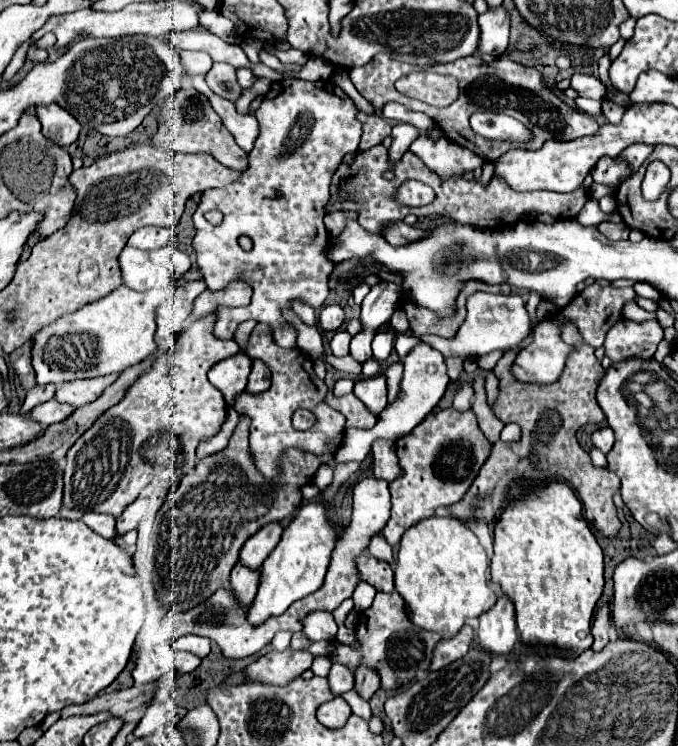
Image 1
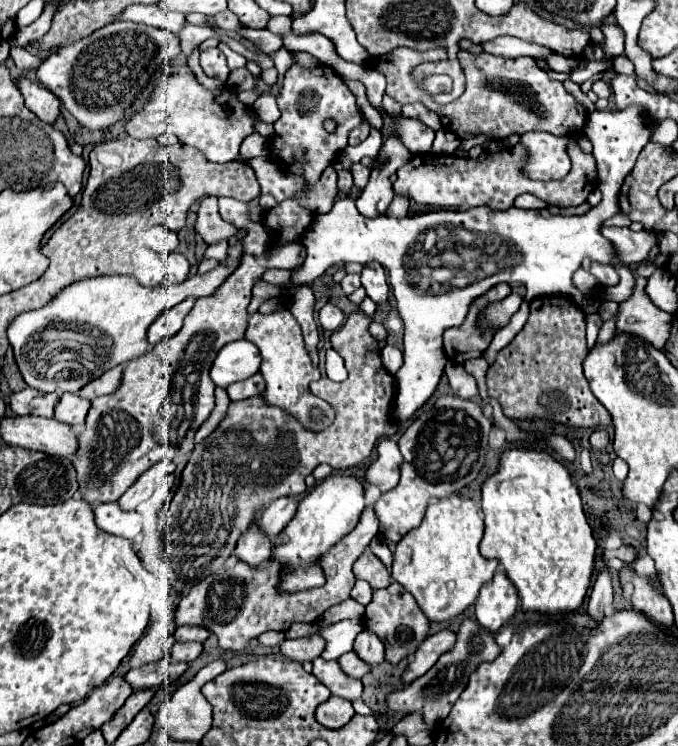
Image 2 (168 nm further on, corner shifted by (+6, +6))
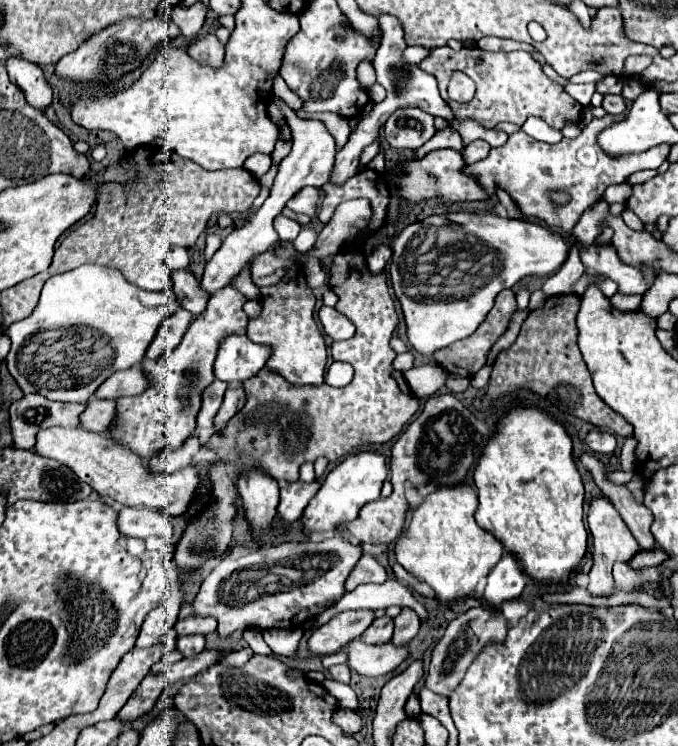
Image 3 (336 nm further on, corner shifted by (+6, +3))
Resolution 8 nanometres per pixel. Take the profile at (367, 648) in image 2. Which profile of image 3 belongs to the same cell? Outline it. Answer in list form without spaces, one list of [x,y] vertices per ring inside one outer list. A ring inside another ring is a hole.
[[[379,616],[375,618],[375,622],[365,630],[365,634],[361,636],[363,642],[369,642],[369,644],[385,644],[391,640],[393,636],[393,618],[389,616]]]

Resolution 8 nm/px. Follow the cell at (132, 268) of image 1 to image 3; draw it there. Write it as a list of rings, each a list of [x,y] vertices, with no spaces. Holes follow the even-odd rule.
[[[159,262],[153,264],[145,270],[143,276],[139,276],[137,280],[139,288],[145,288],[149,292],[173,292],[173,278],[171,278],[171,270]]]

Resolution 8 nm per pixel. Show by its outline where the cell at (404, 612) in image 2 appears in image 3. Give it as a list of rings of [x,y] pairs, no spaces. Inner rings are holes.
[[[403,608],[401,614],[395,618],[395,634],[391,642],[395,642],[395,646],[409,644],[409,640],[415,638],[419,628],[421,628],[421,620],[417,618],[417,614],[409,608]]]

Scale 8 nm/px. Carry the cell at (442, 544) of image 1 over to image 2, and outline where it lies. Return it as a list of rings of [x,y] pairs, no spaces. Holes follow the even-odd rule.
[[[447,499],[433,501],[419,527],[409,531],[393,553],[391,575],[397,583],[413,595],[419,609],[429,621],[441,623],[455,619],[479,597],[485,583],[493,579],[497,561],[487,561],[479,553],[483,539],[483,519],[479,505],[463,499],[459,507],[453,507]]]

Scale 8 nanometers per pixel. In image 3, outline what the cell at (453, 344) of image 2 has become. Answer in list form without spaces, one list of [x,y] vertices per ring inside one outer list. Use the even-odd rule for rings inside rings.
[[[503,290],[503,292],[499,292],[499,296],[495,298],[495,306],[493,306],[491,312],[487,314],[485,322],[475,330],[475,334],[471,334],[469,338],[459,340],[459,342],[455,342],[455,344],[443,348],[443,350],[437,350],[437,352],[433,354],[435,362],[437,362],[441,368],[445,368],[449,374],[457,374],[457,376],[463,376],[463,378],[471,378],[471,376],[475,376],[477,370],[481,370],[481,368],[485,366],[487,356],[489,356],[493,344],[497,342],[497,338],[507,330],[509,320],[511,320],[511,314],[513,314],[515,310],[517,310],[515,294],[513,294],[511,290]]]

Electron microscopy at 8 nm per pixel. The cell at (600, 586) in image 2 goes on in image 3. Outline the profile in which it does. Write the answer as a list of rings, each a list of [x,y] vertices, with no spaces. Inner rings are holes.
[[[597,496],[591,500],[589,504],[589,514],[587,514],[587,524],[589,524],[589,532],[593,536],[593,566],[589,572],[589,586],[587,590],[595,596],[601,594],[611,594],[613,586],[613,576],[611,576],[611,566],[615,562],[628,562],[641,548],[635,540],[635,536],[631,534],[631,530],[627,528],[627,524],[623,522],[623,518],[619,516],[619,512],[615,510],[615,506],[609,502],[607,496]]]

